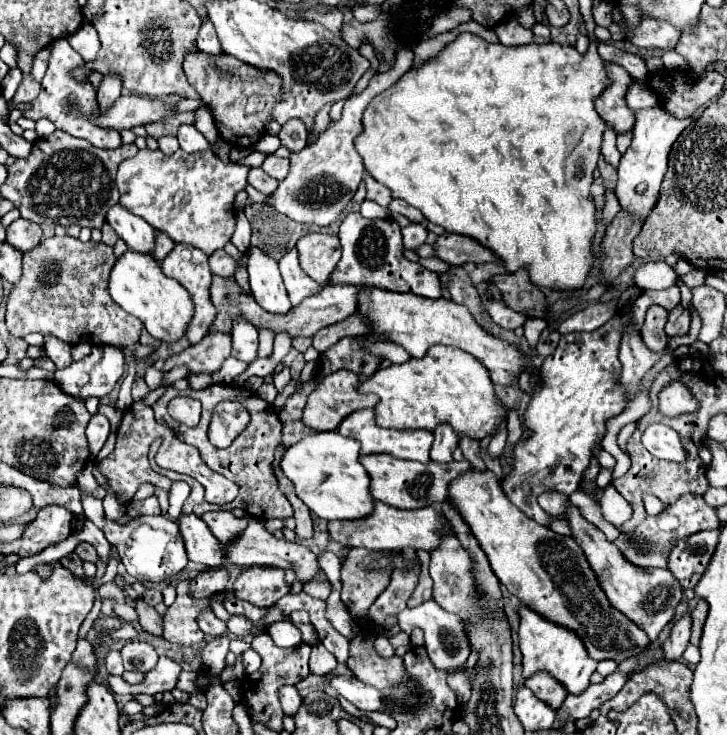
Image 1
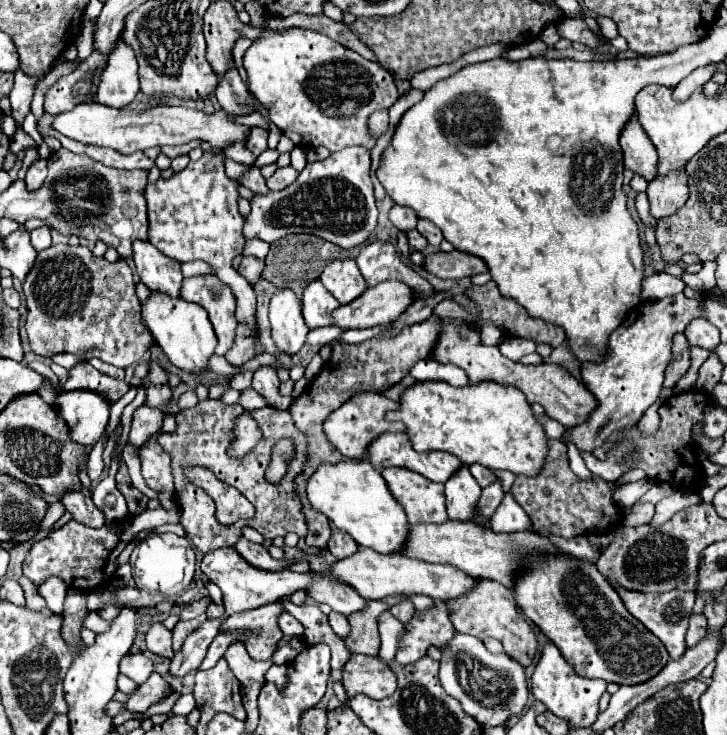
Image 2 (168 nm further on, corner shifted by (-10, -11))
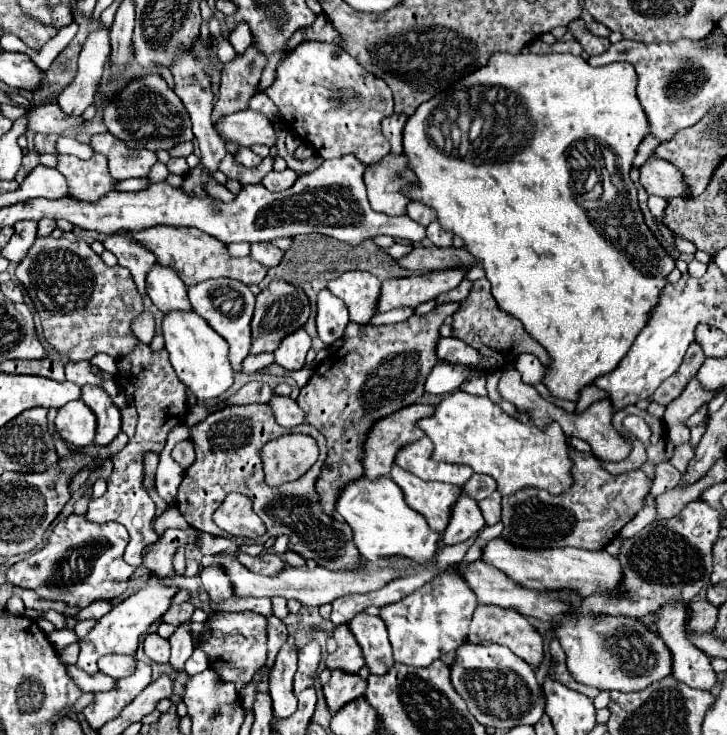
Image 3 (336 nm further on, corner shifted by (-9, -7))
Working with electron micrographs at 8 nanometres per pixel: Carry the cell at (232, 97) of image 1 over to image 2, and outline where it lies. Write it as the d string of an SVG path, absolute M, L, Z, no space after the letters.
M252 127L252 133L246 141L246 147L258 157L262 151L268 149L268 131L260 129L260 127Z

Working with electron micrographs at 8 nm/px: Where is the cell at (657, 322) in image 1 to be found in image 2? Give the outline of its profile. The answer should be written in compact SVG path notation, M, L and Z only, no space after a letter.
M678 333L674 337L672 351L674 351L674 355L672 355L672 361L666 369L664 387L674 387L686 375L686 371L690 369L690 345L688 345L688 339L682 333Z

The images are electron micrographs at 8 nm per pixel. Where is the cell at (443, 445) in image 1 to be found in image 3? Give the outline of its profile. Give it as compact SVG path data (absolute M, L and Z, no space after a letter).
M461 491L455 505L451 507L451 517L449 517L449 525L443 535L443 543L445 545L463 543L473 533L477 533L483 527L483 523L485 523L485 519L481 515L477 501L471 495L467 495L465 491Z

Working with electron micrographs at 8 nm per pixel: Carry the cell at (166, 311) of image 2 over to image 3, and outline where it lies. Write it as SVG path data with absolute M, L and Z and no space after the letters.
M169 311L163 315L161 323L165 349L169 351L169 361L177 373L177 377L195 393L197 399L217 399L221 393L225 393L233 383L233 367L227 359L227 343L209 327L209 323L197 315L195 311Z

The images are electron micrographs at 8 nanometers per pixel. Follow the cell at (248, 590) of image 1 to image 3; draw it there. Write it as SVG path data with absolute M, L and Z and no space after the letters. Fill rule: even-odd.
M239 611L239 613L213 613L209 617L213 635L203 645L203 651L209 655L211 667L223 675L223 679L233 681L241 689L253 679L255 671L261 669L267 661L267 617L255 613L255 611ZM223 663L227 663L231 669L225 669Z

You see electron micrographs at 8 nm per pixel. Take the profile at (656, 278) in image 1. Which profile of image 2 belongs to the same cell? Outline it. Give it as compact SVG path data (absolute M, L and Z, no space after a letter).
M656 273L644 279L644 289L642 289L642 299L644 301L654 301L654 299L664 299L676 293L684 291L684 281L678 277L672 277L668 273Z

